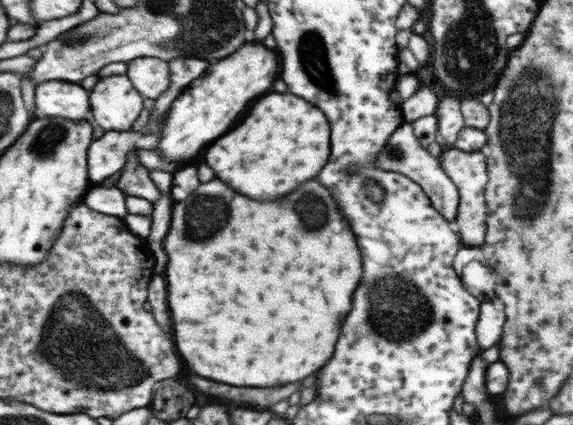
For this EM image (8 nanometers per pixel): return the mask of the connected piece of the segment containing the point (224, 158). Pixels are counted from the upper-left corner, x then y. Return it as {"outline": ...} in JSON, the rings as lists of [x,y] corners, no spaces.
{"outline":[[[272,93],[260,99],[246,119],[206,153],[206,163],[218,179],[232,183],[240,195],[276,201],[298,185],[314,179],[330,155],[330,123],[322,111],[292,93]]]}

